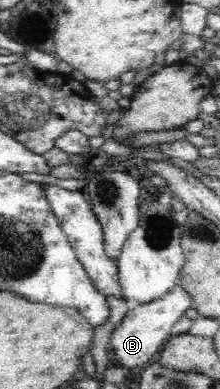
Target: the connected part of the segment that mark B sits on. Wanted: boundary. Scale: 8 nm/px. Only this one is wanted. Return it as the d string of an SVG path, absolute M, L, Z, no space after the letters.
M176 285L175 288L165 292L157 300L131 305L109 338L113 363L130 370L140 369L145 364L152 362L161 351L164 343L172 336L171 327L173 324L184 315L185 310L190 308L191 301L191 295L186 289Z

